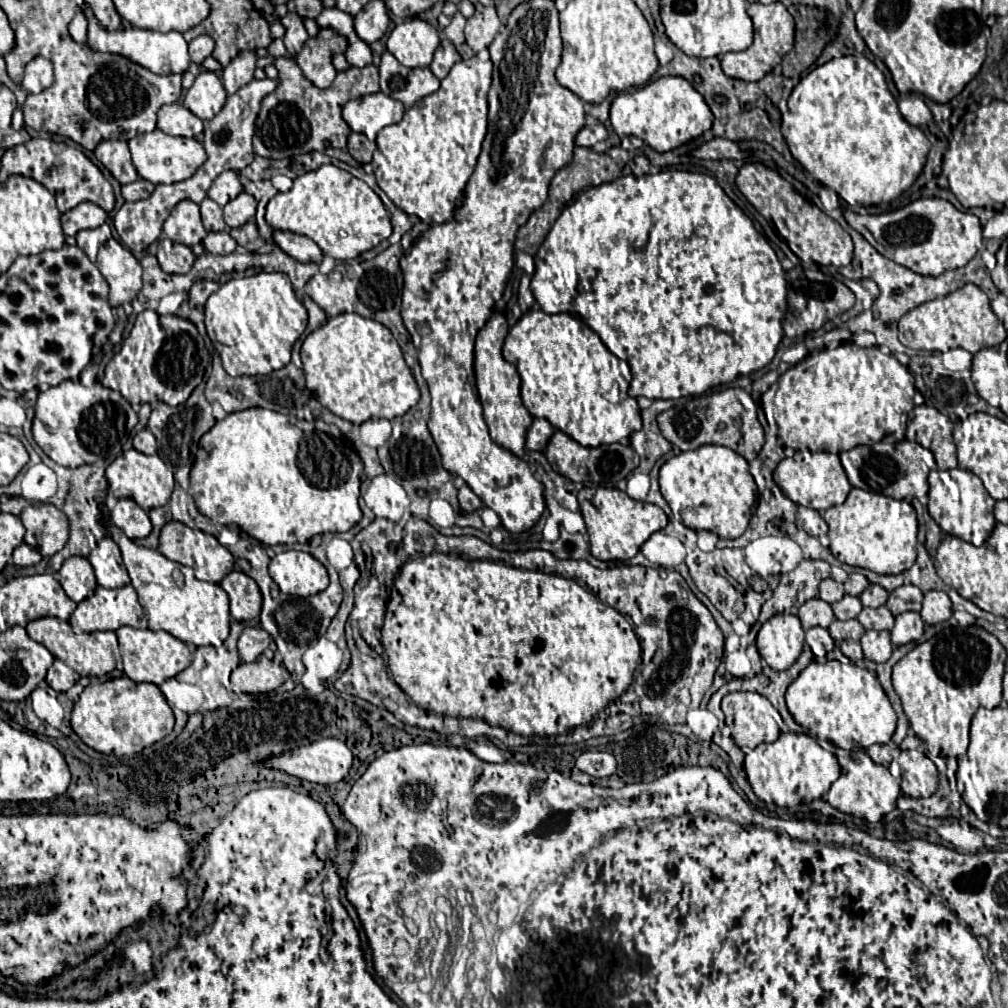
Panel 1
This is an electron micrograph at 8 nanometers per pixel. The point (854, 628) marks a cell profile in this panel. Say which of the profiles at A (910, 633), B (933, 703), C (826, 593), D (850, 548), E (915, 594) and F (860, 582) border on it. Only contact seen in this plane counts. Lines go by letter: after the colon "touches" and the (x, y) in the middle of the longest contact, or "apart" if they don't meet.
A: apart
B: apart
C: apart
D: apart
E: apart
F: apart

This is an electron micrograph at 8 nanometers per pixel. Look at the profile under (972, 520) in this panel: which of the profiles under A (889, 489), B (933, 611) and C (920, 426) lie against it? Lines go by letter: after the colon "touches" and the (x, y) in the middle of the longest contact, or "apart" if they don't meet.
A: touches (927, 482)
B: apart
C: touches (945, 470)

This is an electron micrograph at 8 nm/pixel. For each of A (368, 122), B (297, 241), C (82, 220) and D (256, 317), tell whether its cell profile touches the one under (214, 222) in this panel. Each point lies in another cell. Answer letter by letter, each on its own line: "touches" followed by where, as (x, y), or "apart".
A: apart
B: apart
C: apart
D: apart

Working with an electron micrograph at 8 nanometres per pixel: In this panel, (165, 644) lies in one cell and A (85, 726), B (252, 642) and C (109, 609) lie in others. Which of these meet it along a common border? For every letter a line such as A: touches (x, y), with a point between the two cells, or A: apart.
A: touches (142, 682)
B: apart
C: touches (131, 627)

